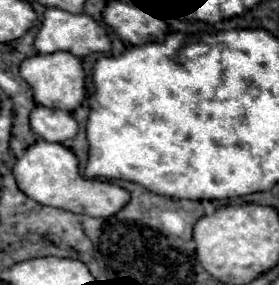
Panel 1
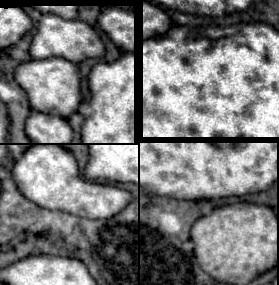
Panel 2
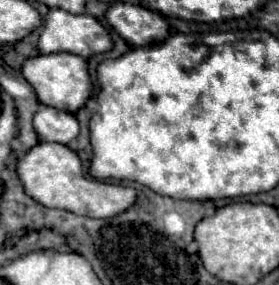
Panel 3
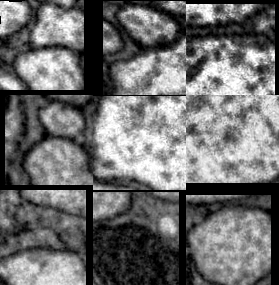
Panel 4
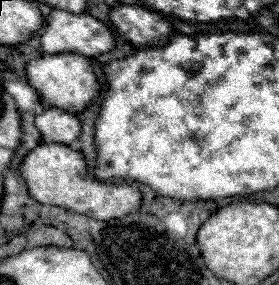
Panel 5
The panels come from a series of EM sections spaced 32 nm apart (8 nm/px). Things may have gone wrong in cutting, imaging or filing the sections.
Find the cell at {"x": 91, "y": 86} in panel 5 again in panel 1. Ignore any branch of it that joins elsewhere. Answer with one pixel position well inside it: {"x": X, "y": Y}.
{"x": 59, "y": 81}

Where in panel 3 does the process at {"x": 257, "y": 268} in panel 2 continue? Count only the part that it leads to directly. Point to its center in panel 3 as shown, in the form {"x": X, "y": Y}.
{"x": 242, "y": 242}

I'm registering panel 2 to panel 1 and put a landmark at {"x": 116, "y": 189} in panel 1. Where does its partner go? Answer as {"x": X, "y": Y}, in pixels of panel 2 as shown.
{"x": 114, "y": 191}

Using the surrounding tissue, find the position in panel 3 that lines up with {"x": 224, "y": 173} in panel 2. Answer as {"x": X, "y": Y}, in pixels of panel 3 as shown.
{"x": 227, "y": 173}

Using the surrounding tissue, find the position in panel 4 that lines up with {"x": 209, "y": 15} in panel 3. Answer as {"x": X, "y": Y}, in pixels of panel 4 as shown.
{"x": 204, "y": 19}

